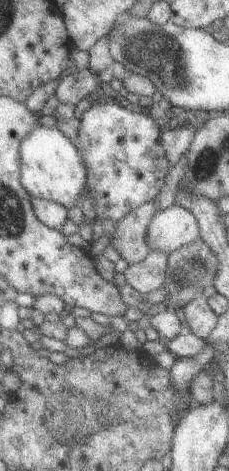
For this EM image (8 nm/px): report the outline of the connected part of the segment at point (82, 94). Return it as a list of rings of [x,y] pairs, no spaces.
[[[73,70],[57,80],[53,96],[59,103],[75,105],[84,98],[94,98],[98,75],[86,70]]]

